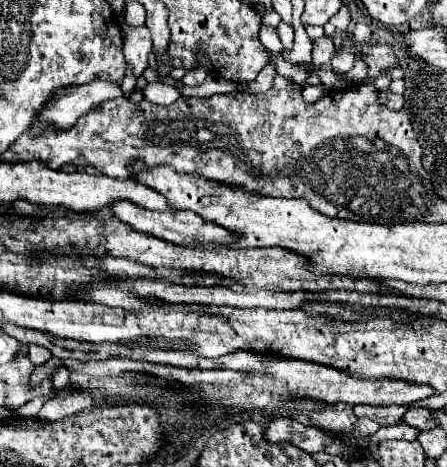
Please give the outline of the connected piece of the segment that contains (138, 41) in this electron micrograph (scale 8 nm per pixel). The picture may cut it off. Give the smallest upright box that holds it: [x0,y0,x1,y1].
[120,23,152,95]

